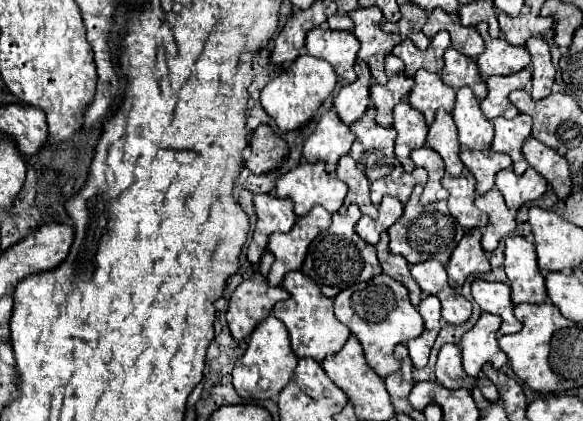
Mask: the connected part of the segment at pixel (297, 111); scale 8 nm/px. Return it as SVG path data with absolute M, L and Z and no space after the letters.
M301 55L281 75L277 75L263 87L261 105L267 111L267 115L275 119L281 131L295 131L317 113L323 101L333 93L335 83L337 83L335 69L327 61L315 59L311 55Z

